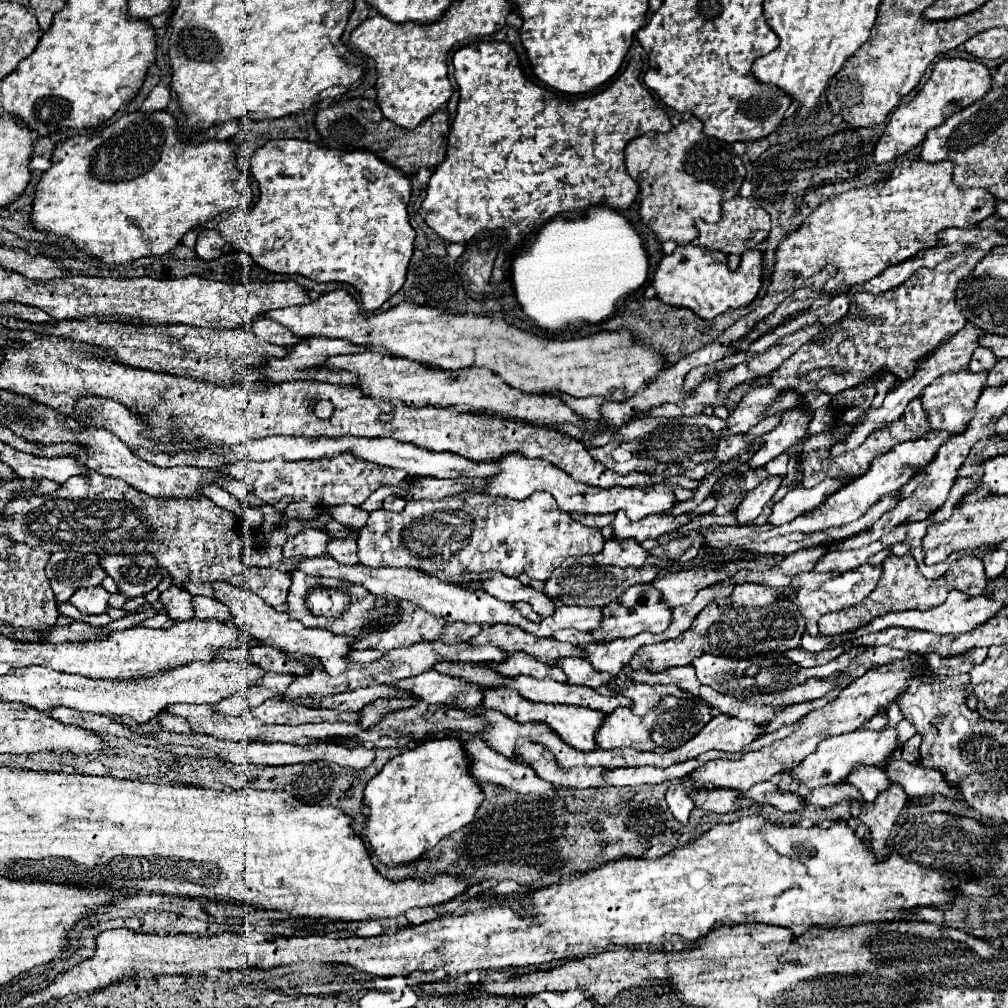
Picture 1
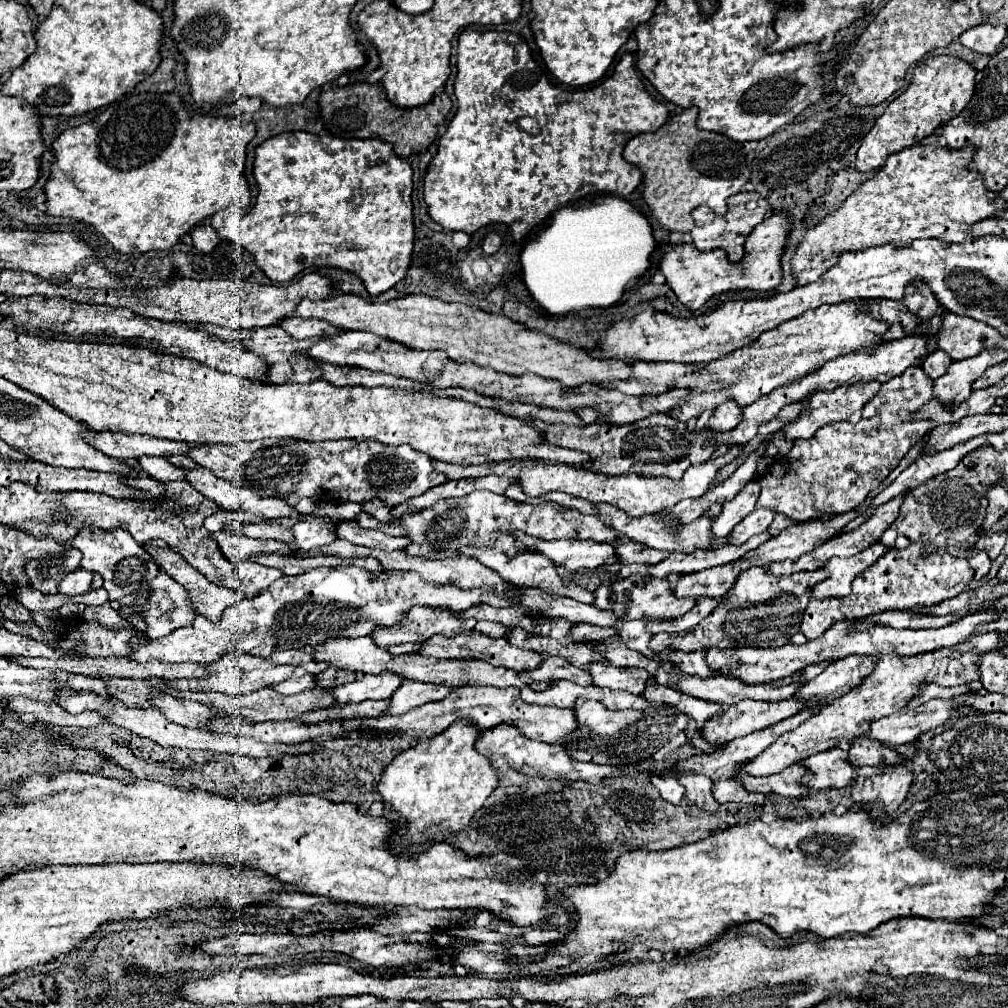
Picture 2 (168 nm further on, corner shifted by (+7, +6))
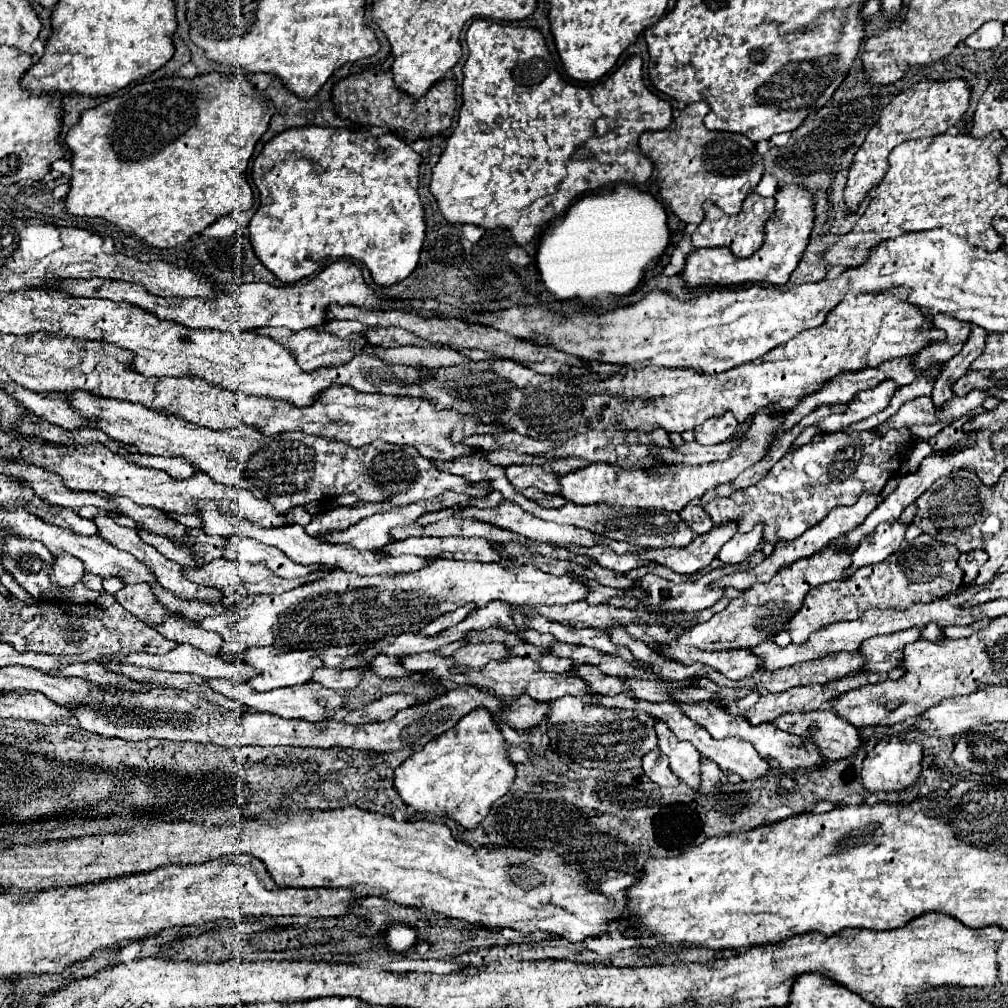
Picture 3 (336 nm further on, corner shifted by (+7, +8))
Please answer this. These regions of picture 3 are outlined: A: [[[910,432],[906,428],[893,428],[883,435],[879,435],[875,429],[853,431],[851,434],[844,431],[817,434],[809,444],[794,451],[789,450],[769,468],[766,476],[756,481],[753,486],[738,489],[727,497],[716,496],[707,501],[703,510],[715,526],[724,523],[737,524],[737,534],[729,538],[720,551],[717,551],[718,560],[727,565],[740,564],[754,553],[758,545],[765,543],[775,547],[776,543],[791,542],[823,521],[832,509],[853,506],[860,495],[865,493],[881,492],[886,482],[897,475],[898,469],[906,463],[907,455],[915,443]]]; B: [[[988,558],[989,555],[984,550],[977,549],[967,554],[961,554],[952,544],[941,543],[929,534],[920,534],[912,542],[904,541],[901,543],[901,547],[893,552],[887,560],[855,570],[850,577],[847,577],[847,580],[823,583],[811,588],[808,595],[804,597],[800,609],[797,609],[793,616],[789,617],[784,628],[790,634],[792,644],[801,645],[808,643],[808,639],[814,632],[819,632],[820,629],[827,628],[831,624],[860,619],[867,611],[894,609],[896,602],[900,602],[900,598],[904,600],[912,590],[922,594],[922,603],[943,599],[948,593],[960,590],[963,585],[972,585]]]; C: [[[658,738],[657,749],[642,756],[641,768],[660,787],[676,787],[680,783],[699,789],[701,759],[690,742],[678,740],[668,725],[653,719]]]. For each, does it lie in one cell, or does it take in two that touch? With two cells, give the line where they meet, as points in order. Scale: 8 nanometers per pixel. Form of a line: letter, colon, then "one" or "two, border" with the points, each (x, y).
A: two, border (737, 532), (747, 532), (759, 522), (762, 526), (761, 543)
B: two, border (960, 553), (956, 563), (962, 573), (963, 584)
C: two, border (657, 749), (667, 757), (669, 768), (681, 782)

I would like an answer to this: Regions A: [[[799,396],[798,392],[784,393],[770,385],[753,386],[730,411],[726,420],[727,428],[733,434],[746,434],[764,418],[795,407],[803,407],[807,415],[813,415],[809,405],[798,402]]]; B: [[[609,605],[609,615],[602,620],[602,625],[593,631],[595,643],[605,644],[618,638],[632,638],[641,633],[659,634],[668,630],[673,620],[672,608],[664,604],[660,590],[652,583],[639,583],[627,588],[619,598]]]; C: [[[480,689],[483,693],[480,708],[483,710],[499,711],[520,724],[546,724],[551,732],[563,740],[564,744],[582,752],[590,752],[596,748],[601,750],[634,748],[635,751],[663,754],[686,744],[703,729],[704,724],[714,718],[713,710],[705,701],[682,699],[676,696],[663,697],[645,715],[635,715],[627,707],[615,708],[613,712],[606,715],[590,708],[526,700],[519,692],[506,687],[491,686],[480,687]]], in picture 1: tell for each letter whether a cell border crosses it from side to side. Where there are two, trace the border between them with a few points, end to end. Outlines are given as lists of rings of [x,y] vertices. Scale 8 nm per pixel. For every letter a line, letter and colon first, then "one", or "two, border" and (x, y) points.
A: one
B: one
C: two, border (606, 715), (595, 733), (594, 742), (597, 747)

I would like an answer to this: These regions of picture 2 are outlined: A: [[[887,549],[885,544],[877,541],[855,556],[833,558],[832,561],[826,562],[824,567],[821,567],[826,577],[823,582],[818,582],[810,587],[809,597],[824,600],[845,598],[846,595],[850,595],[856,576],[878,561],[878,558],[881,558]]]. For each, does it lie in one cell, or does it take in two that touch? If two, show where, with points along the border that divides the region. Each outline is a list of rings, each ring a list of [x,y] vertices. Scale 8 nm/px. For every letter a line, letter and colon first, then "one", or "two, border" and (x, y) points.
A: one

